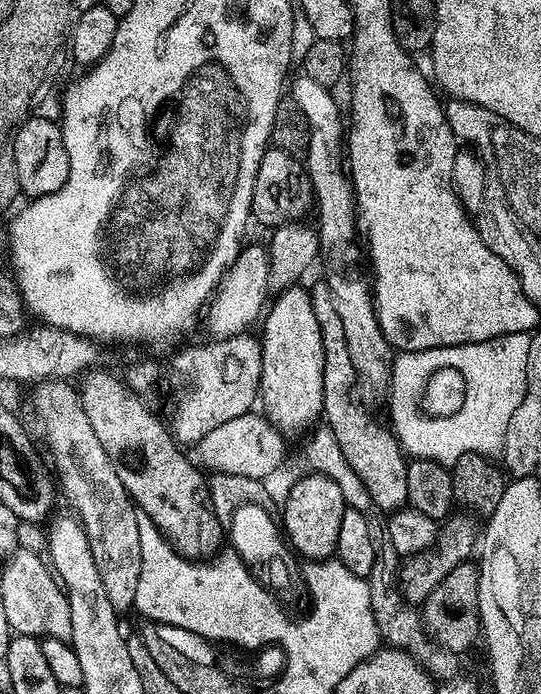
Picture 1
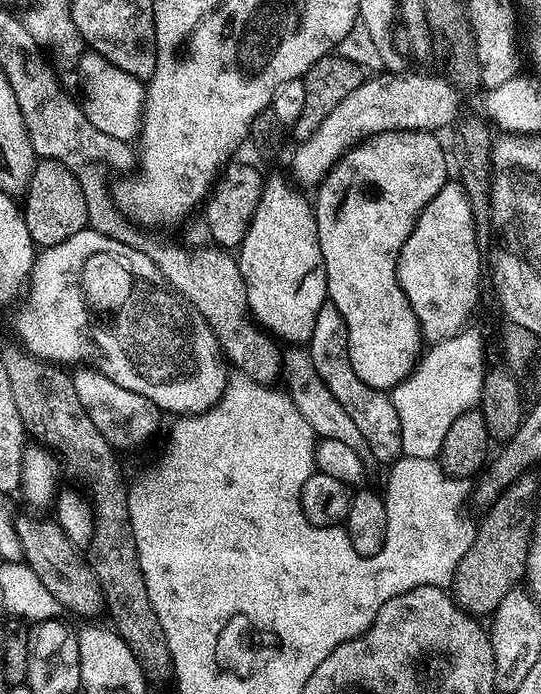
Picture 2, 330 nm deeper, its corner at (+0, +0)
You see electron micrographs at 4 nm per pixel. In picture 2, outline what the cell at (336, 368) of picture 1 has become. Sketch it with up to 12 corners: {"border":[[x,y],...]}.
{"border":[[331,302],[306,345],[342,410],[384,466],[404,455],[387,391],[354,374],[348,327]]}

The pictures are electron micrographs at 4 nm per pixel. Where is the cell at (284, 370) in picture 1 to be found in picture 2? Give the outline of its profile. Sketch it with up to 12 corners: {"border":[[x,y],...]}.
{"border":[[265,179],[238,249],[248,311],[304,346],[328,283],[313,201]]}

